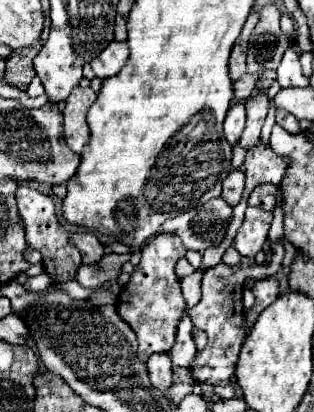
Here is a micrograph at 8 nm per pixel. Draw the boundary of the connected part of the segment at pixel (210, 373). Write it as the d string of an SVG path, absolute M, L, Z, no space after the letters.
M282 207L274 209L274 221L270 227L270 247L272 247L272 255L268 259L268 263L258 265L254 259L242 257L238 265L226 265L226 263L218 263L216 267L208 269L204 273L202 279L202 299L200 303L190 309L190 319L192 323L206 331L208 335L208 343L202 351L196 353L196 359L192 363L192 377L196 383L210 383L210 385L228 385L234 379L234 367L236 367L236 359L242 347L242 341L246 337L246 327L244 327L244 307L242 301L238 299L242 295L244 289L244 281L250 277L268 277L274 275L280 269L280 263L284 259L284 247L278 243L278 239L284 233L284 211Z

